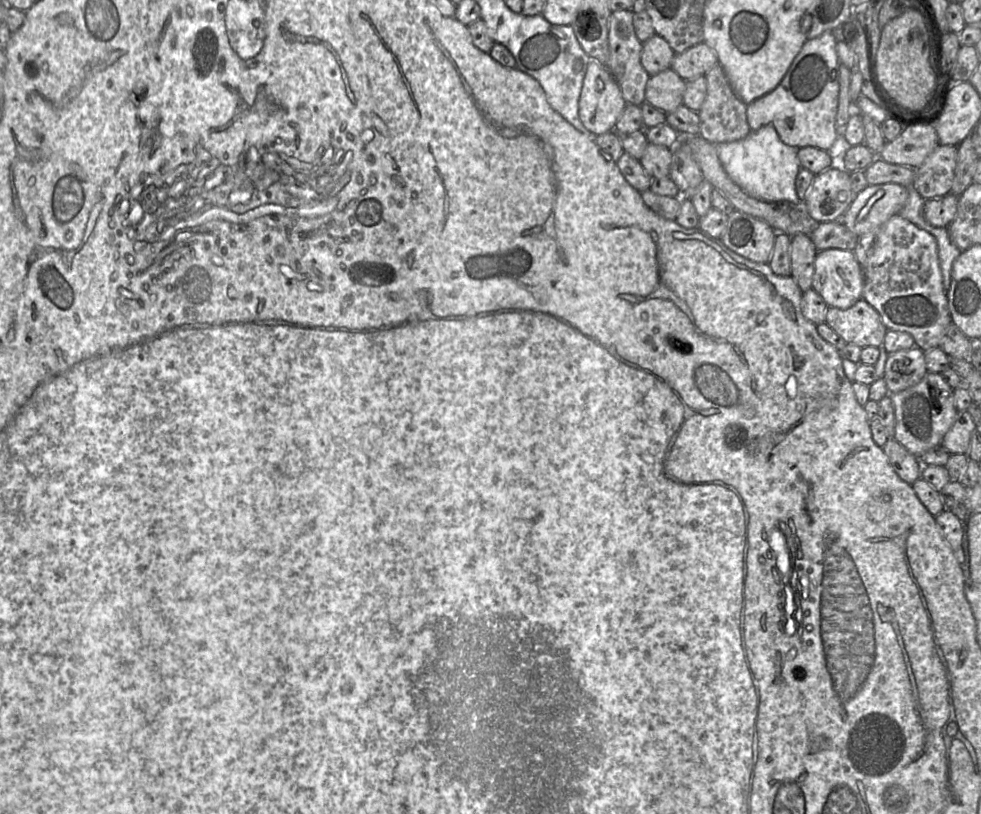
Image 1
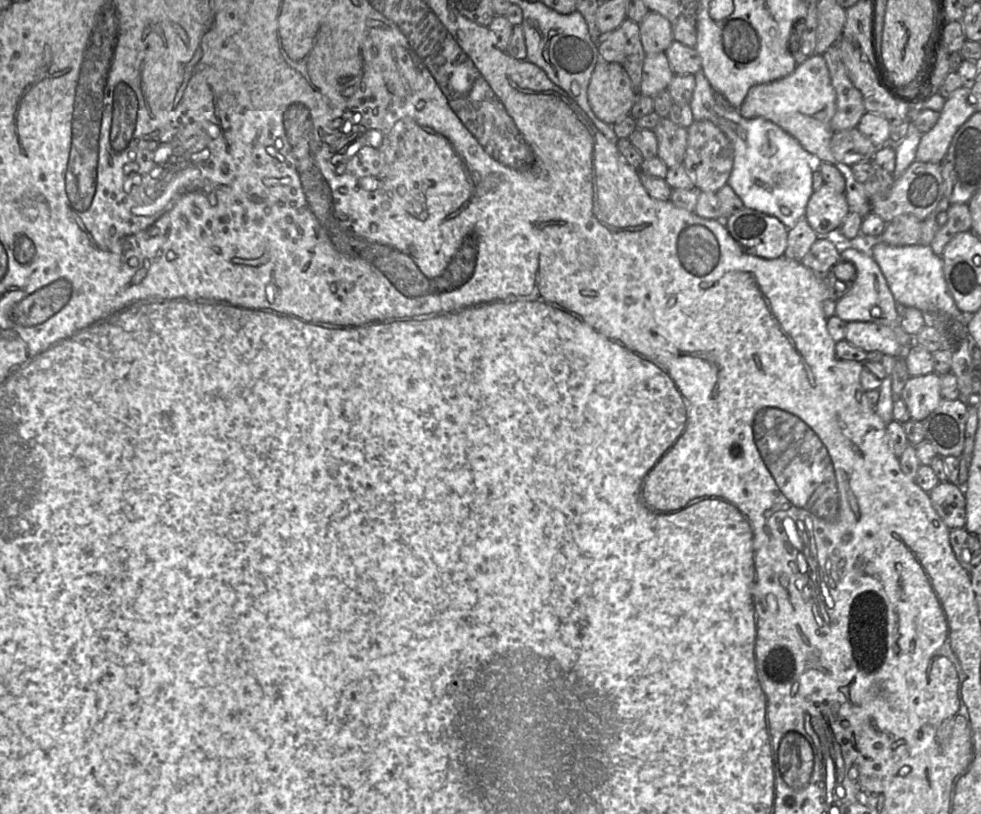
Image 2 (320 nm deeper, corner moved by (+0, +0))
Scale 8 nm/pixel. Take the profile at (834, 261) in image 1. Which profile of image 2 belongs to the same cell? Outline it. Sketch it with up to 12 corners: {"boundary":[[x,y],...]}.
{"boundary":[[851,246],[855,278],[836,301],[846,323],[888,326],[907,350],[899,306],[872,255]]}

